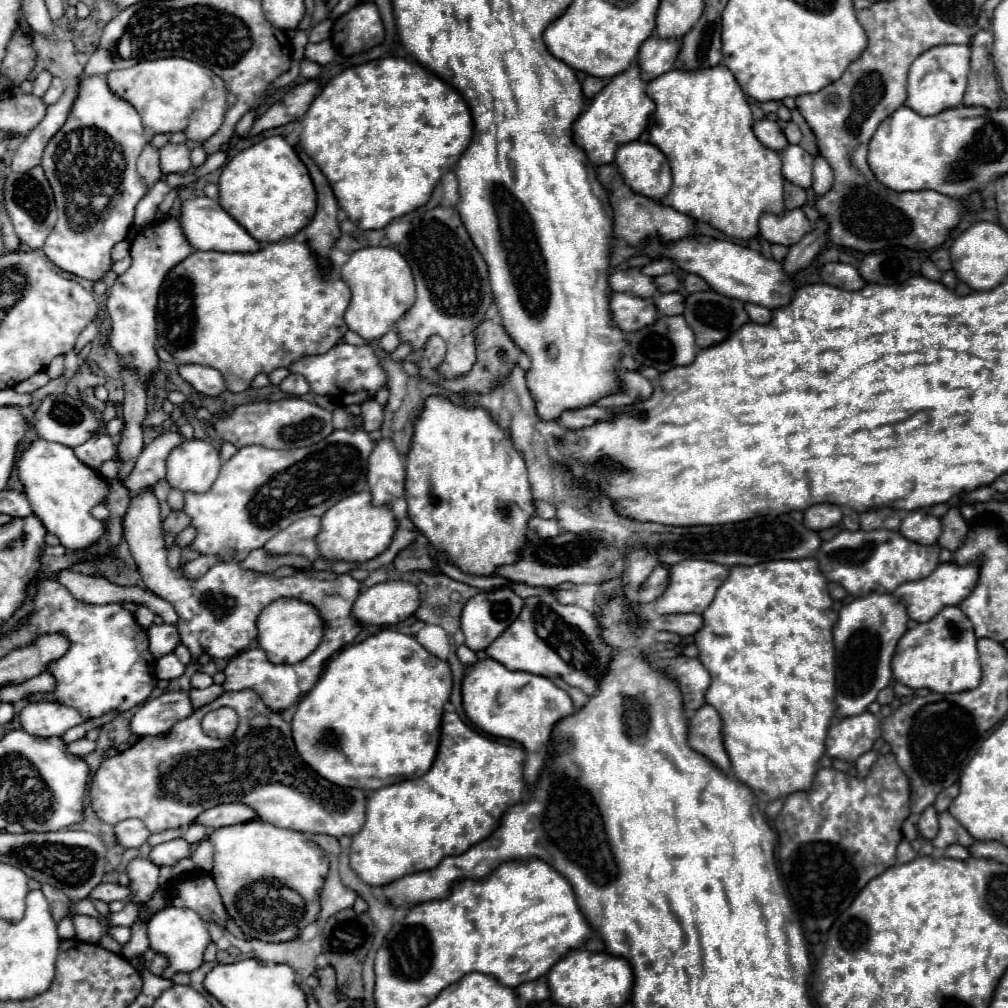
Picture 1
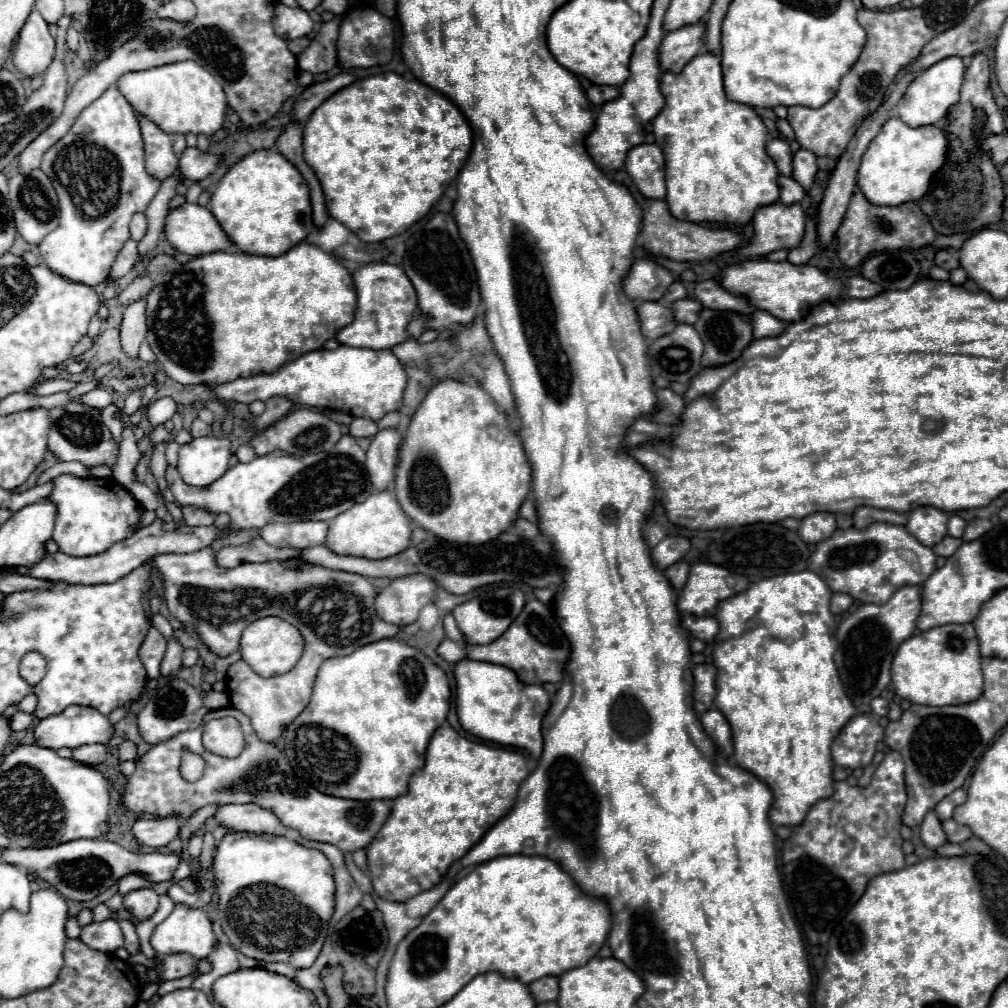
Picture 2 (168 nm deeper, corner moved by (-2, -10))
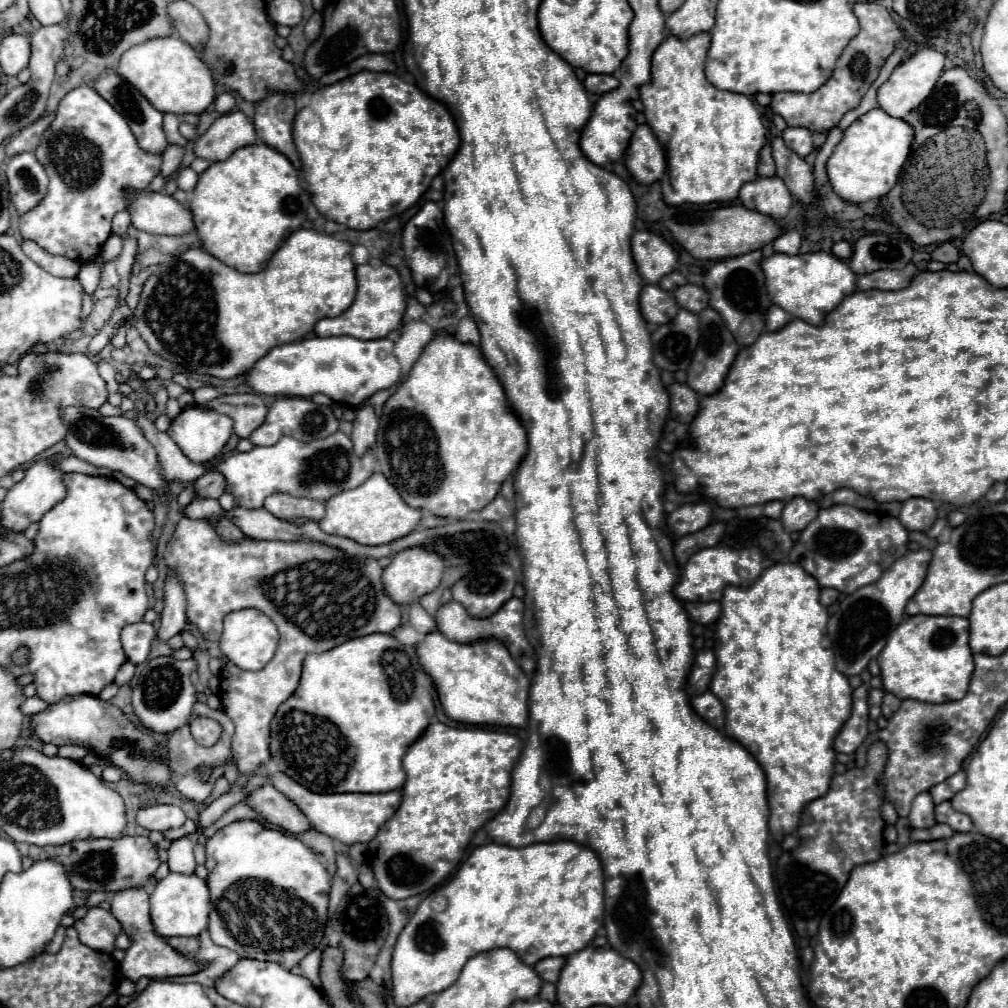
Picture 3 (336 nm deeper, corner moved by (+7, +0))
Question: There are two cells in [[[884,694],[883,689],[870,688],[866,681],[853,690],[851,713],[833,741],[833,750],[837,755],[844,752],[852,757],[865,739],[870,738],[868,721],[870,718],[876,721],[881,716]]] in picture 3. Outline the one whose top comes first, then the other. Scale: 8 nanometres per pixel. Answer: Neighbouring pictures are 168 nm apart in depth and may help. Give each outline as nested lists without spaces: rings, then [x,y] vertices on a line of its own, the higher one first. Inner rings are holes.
[[[865,681],[860,687],[853,690],[851,713],[833,741],[833,750],[837,755],[844,752],[852,757],[856,749],[865,742],[865,739],[871,736],[868,730],[870,717],[867,698],[869,689],[870,686]]]
[[[870,688],[868,692],[869,717],[876,721],[881,716],[881,703],[885,691],[883,689]]]

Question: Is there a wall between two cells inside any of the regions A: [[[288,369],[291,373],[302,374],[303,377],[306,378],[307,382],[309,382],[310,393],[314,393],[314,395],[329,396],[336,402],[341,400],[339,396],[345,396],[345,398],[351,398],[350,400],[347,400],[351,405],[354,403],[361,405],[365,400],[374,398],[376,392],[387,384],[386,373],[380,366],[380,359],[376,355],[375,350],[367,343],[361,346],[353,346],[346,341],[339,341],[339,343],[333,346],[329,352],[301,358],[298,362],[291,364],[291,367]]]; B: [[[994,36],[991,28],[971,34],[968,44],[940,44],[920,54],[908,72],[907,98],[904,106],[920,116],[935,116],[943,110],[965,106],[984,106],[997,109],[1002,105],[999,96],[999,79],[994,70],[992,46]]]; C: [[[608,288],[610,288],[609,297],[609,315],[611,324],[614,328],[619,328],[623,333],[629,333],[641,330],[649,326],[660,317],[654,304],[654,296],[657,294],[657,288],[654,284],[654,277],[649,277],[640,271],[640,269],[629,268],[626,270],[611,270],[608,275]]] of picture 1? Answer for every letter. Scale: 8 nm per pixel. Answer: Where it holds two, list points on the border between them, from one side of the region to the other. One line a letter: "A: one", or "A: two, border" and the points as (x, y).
A: one
B: two, border (970, 45), (969, 69), (962, 99), (963, 103)
C: two, border (611, 292), (628, 292), (643, 298), (652, 298)

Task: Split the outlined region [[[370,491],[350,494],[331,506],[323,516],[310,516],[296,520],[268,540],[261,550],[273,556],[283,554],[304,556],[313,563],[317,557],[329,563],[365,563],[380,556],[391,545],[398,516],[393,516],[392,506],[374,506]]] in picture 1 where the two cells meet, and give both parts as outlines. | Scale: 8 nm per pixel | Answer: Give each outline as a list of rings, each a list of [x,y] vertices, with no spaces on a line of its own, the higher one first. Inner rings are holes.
[[[368,490],[350,494],[320,516],[321,530],[316,537],[318,557],[329,563],[365,563],[380,556],[391,545],[398,516],[393,516],[392,506],[374,506],[371,499]]]
[[[320,517],[301,518],[268,540],[261,550],[273,556],[283,556],[283,554],[304,556],[313,563],[318,557],[316,537],[320,530]]]

